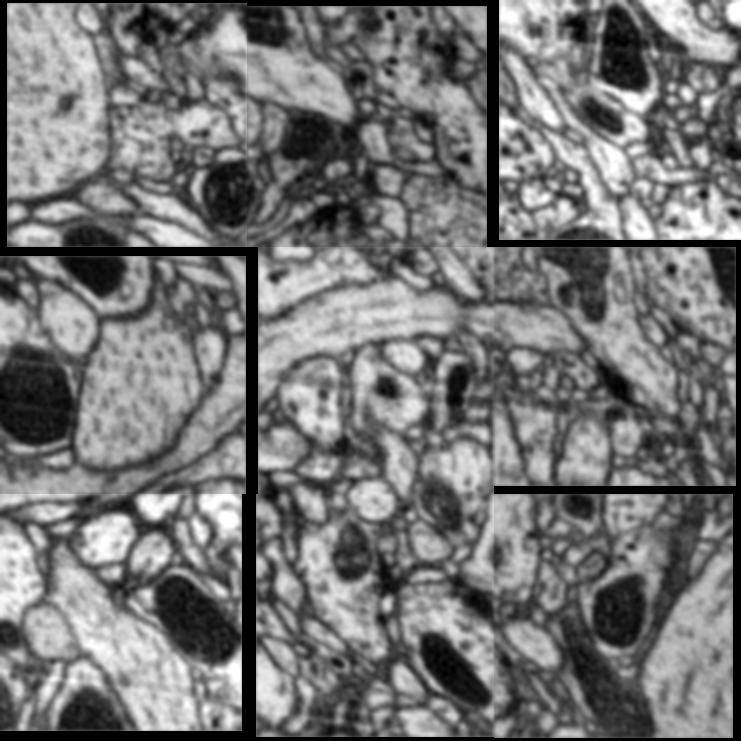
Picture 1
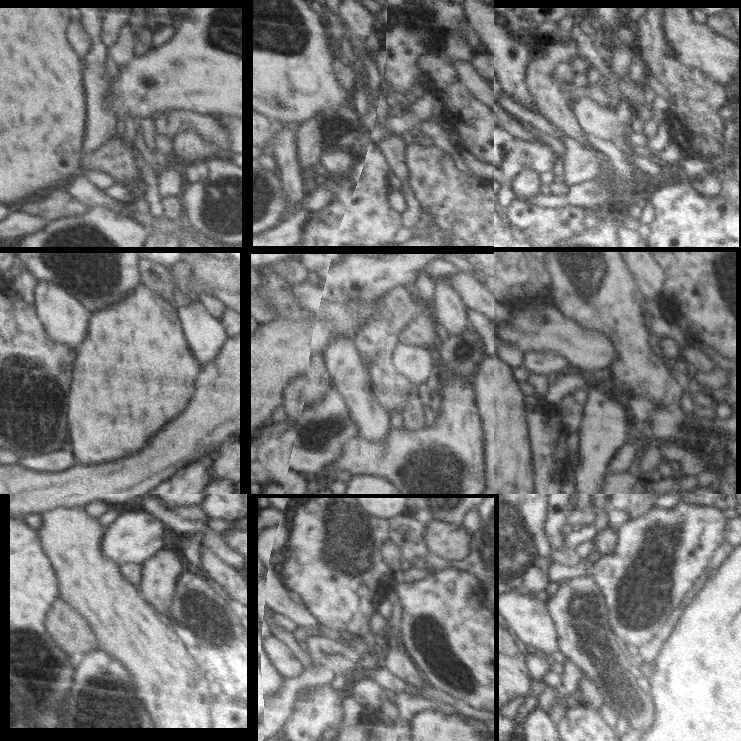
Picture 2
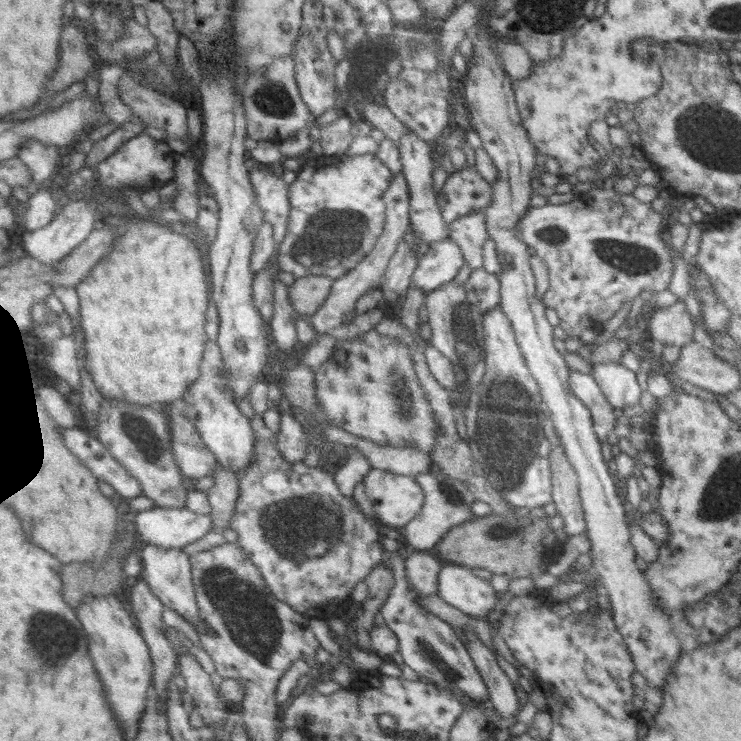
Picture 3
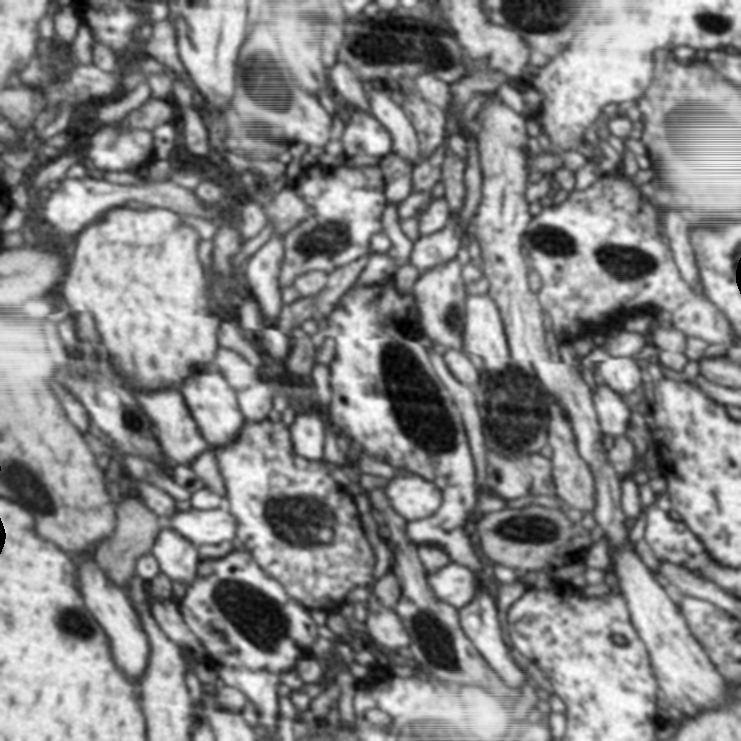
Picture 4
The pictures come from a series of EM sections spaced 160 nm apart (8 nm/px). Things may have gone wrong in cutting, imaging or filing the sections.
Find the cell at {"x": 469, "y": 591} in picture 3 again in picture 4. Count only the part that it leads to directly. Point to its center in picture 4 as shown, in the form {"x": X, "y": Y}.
{"x": 456, "y": 584}

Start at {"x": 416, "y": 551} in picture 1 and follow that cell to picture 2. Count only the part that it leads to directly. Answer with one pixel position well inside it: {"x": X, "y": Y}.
{"x": 450, "y": 541}

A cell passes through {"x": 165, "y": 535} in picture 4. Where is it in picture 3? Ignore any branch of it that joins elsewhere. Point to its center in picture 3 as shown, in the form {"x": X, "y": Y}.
{"x": 168, "y": 572}

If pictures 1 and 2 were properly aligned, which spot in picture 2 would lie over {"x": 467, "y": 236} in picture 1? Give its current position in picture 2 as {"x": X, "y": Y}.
{"x": 482, "y": 219}

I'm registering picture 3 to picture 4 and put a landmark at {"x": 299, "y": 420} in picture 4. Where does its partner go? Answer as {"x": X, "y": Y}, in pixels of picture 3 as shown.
{"x": 290, "y": 420}

